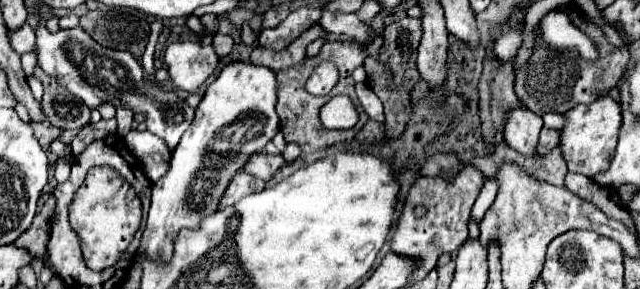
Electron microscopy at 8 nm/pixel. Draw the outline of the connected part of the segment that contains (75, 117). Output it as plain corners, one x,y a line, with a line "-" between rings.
34,68
34,76
44,84
42,96
42,112
50,120
52,126
60,130
78,130
90,122
90,108
80,100
60,100
58,98
58,82
52,76
46,76
42,68

